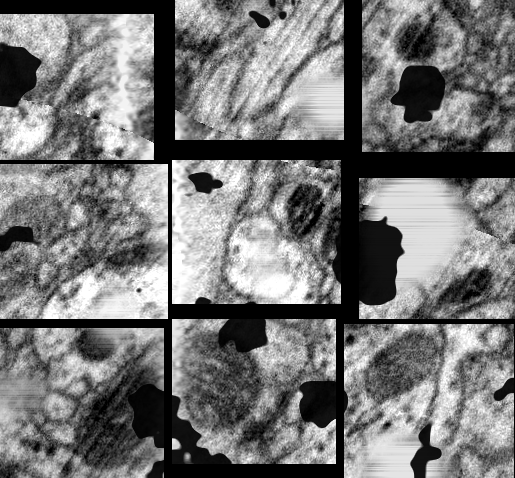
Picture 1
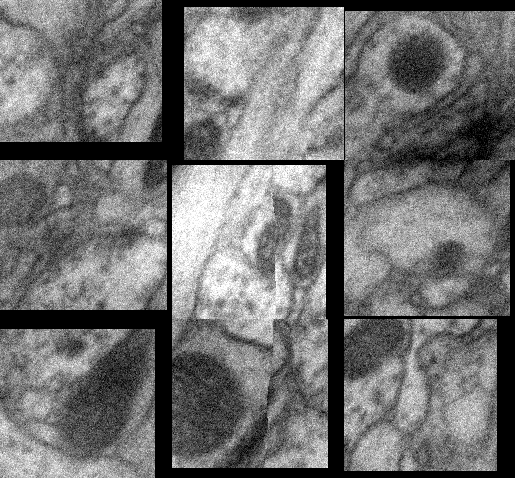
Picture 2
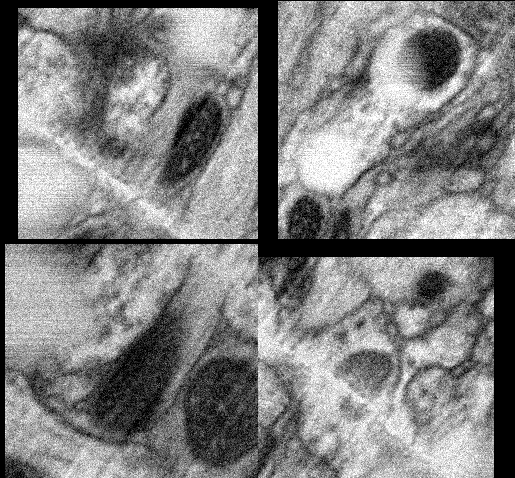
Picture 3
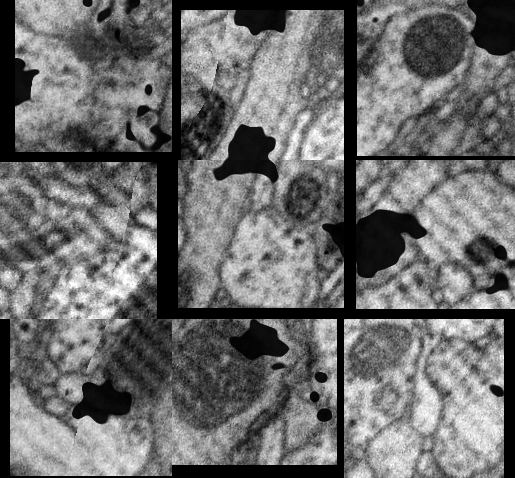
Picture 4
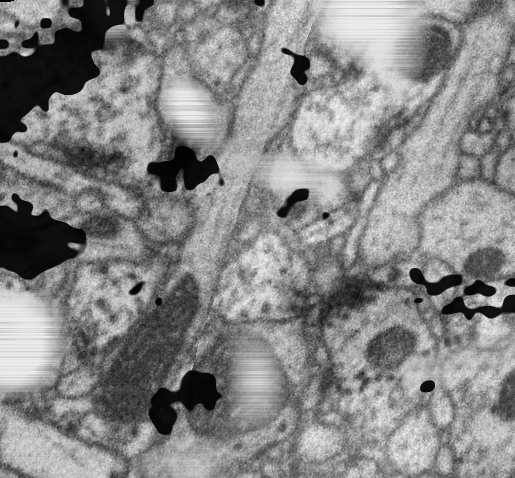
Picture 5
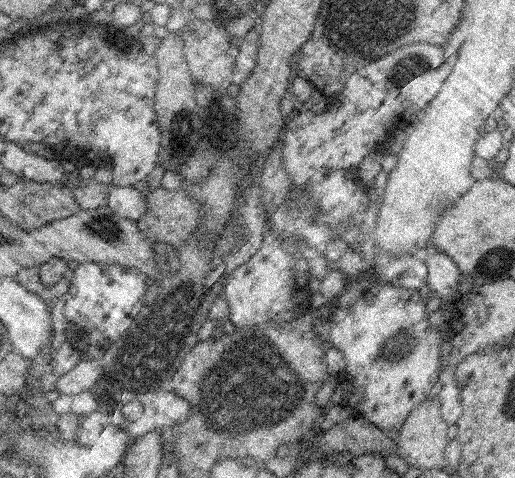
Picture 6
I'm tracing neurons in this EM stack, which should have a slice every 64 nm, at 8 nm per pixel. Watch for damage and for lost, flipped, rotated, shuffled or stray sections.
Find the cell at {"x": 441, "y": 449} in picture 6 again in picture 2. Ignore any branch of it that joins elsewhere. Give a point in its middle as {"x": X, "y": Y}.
{"x": 375, "y": 463}

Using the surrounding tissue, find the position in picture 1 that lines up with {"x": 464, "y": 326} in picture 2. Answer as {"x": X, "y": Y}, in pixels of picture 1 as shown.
{"x": 495, "y": 343}

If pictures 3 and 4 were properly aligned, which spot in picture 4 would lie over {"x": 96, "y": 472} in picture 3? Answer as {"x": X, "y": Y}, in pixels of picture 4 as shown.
{"x": 99, "y": 446}

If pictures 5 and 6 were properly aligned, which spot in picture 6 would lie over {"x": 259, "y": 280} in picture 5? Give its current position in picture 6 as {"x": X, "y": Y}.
{"x": 265, "y": 280}

